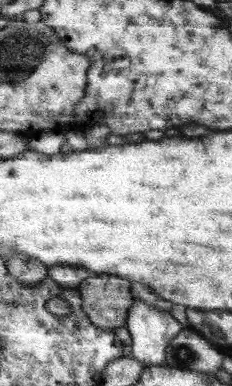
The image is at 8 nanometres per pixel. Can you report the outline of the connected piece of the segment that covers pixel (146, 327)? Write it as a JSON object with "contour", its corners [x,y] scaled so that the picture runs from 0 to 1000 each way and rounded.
{"contour":[[[616,777],[569,795],[547,850],[578,881],[569,925],[659,948],[724,943],[741,883],[802,855],[733,808]]]}

